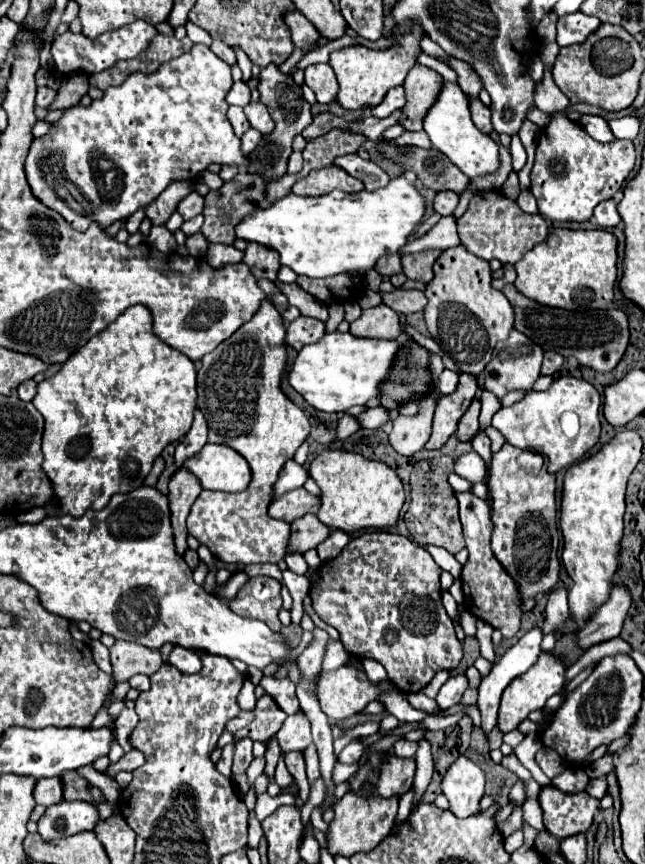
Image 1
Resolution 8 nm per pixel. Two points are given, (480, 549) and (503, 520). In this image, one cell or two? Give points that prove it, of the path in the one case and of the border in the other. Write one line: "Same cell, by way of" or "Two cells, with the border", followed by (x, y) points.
Two cells, with the border (490, 501), (491, 519), (494, 525), (491, 549), (499, 563), (513, 577), (514, 582), (518, 585), (518, 589)

